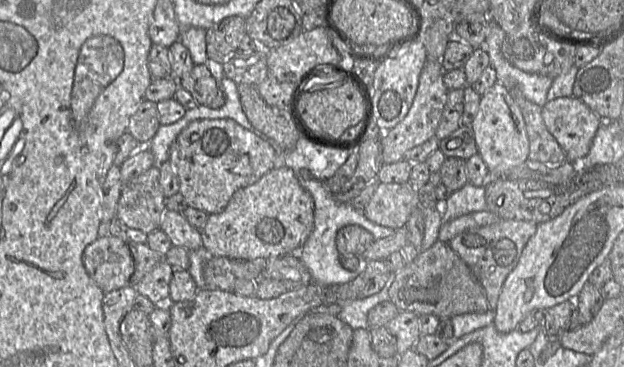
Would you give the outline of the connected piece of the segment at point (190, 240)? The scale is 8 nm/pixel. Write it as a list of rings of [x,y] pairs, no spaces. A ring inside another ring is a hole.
[[[165,210],[160,229],[169,237],[172,246],[193,251],[202,246],[201,233],[176,211]]]

